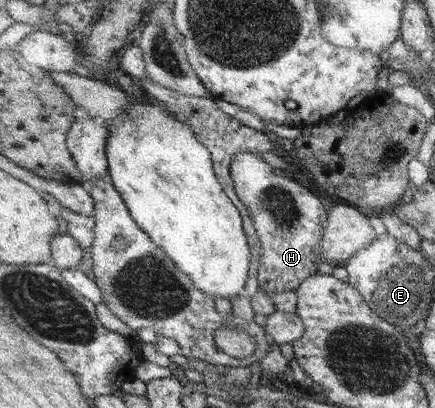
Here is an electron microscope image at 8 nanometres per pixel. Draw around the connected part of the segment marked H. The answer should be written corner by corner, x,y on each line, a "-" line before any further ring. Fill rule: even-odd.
242,151
235,154
230,167
234,188
242,204
248,209
253,218
253,223
258,231
261,240
261,255
259,258
259,271
257,279
260,289
269,292
283,293
298,289
308,277
315,275
319,271
319,263
323,263
322,258
322,237
328,220
328,209
323,207
321,197
311,193
305,185
297,183
289,177
277,175
273,168
265,159
261,159
257,152

